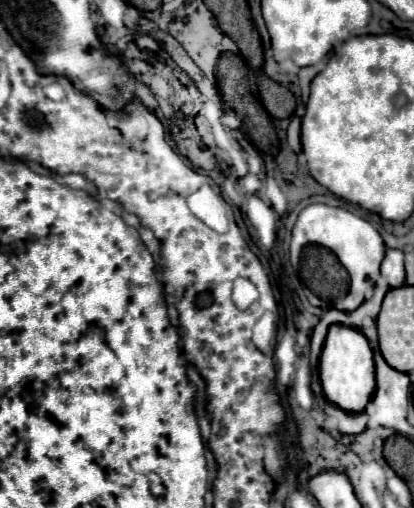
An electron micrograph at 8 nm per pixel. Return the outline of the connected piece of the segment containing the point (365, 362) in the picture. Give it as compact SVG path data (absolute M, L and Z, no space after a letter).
M333 324L333 328L329 328L327 332L323 352L319 358L319 376L323 392L331 404L343 408L345 412L361 412L375 390L373 352L363 332L359 332L357 328Z

